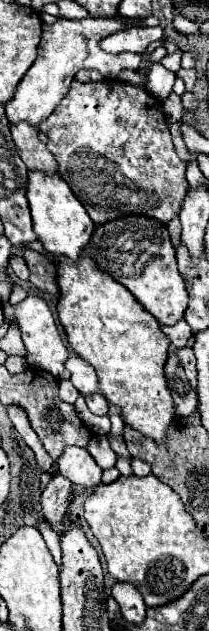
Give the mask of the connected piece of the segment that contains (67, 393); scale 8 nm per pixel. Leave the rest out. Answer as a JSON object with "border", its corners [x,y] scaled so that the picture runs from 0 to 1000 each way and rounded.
{"border":[[[292,604],[282,607],[282,632],[301,632],[301,639],[349,642],[359,632],[368,632],[368,626],[378,626],[378,620],[340,610],[340,604]]]}

